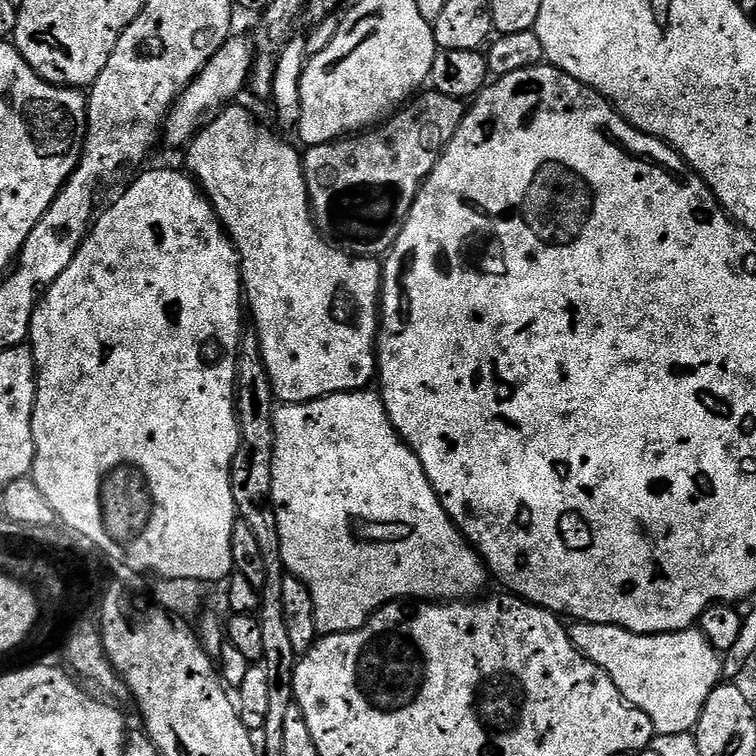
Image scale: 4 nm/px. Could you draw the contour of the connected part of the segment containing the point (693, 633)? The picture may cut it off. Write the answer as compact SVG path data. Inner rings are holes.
M576 622L568 628L568 636L587 660L602 666L602 670L610 674L614 686L618 686L627 704L632 704L650 717L655 735L692 732L706 706L706 698L710 698L710 694L722 680L721 653L696 626L685 628L682 632L660 632L657 636L643 636L613 624Z

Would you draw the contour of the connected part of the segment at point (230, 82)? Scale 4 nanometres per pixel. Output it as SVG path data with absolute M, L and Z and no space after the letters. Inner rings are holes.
M239 34L233 35L213 56L208 59L208 65L197 74L192 85L181 94L176 106L168 111L162 129L163 143L168 143L172 148L187 149L202 125L209 119L210 114L215 114L225 106L231 105L232 100L240 91L245 91L252 74L252 61L254 59L254 44Z

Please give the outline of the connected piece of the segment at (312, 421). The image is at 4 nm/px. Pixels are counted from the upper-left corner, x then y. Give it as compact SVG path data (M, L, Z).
M361 390L358 392L336 392L333 396L324 396L320 400L311 400L305 404L280 404L276 410L276 437L274 438L274 458L272 459L272 505L274 506L274 514L278 518L278 538L280 539L280 549L282 550L282 558L284 559L284 567L293 576L297 576L302 583L307 584L312 601L314 602L314 610L316 611L316 631L320 634L331 634L334 632L349 632L350 630L358 630L367 620L385 604L393 602L404 602L413 596L416 602L451 602L453 600L466 600L475 597L484 588L484 583L490 580L490 573L483 560L480 559L479 552L469 544L467 538L462 535L456 523L448 517L446 510L442 506L442 502L438 498L438 494L434 490L434 486L430 482L430 478L426 478L426 470L422 470L422 462L412 453L412 449L401 440L396 428L392 425L388 417L388 411L384 405L384 399L381 398L379 391Z

